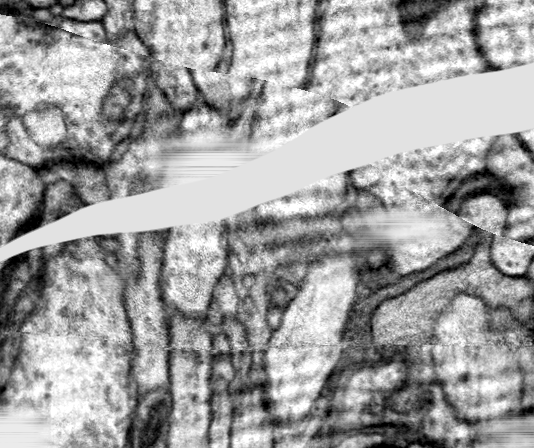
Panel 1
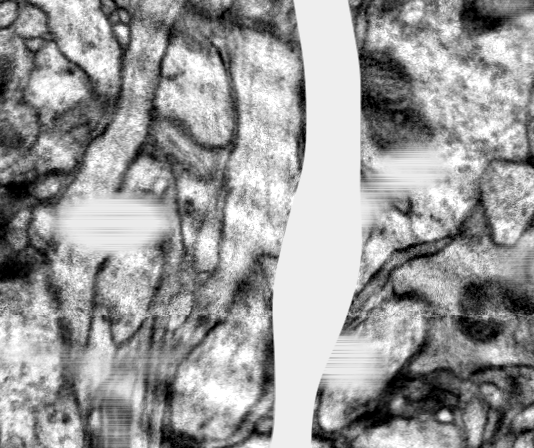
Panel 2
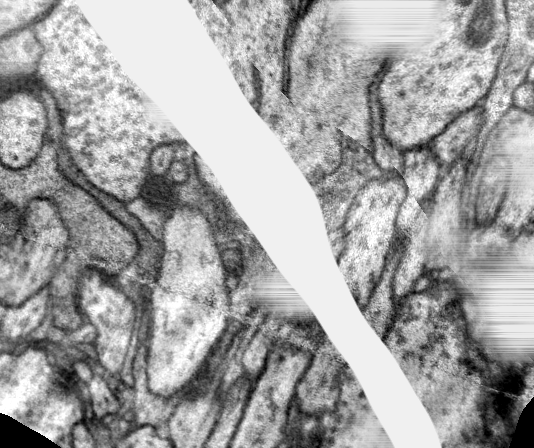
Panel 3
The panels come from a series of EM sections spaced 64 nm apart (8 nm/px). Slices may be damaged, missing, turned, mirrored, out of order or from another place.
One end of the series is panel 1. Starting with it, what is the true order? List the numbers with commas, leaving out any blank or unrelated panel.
1, 3, 2

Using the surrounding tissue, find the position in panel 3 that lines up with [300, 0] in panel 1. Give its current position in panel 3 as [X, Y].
[309, 30]

